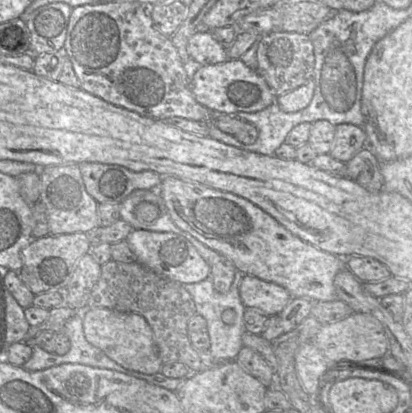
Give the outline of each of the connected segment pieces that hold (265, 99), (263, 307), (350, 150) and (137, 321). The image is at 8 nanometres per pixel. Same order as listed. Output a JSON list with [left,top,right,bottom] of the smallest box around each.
[[191,59,276,115],[239,275,292,316],[328,124,367,163],[83,307,163,374]]

